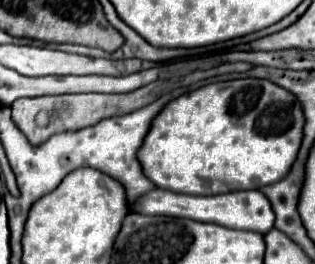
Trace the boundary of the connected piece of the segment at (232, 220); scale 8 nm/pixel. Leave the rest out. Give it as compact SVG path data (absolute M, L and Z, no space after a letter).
M156 188L144 194L136 202L134 212L154 214L154 216L162 214L162 216L174 216L174 218L190 218L198 222L216 222L220 226L228 226L236 230L254 230L260 234L266 234L274 228L274 212L270 208L270 202L260 190L228 192L228 194L218 194L218 196L190 196L190 194L178 194L178 192Z

